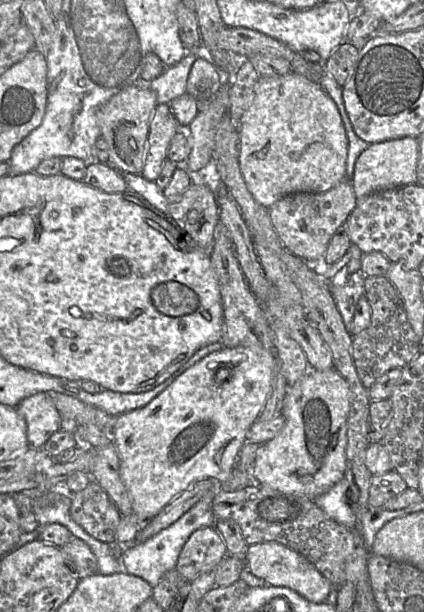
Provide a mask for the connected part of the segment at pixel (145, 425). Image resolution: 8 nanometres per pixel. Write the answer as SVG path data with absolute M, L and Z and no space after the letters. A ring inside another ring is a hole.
M259 346L223 347L214 351L176 377L172 383L146 406L114 417L110 433L120 458L120 475L131 503L131 513L121 516L116 541L125 546L132 544L138 531L189 484L212 479L224 486L237 465L240 449L247 441L250 426L258 416L270 394L275 374L274 356ZM219 367L230 369L223 382L216 381Z

